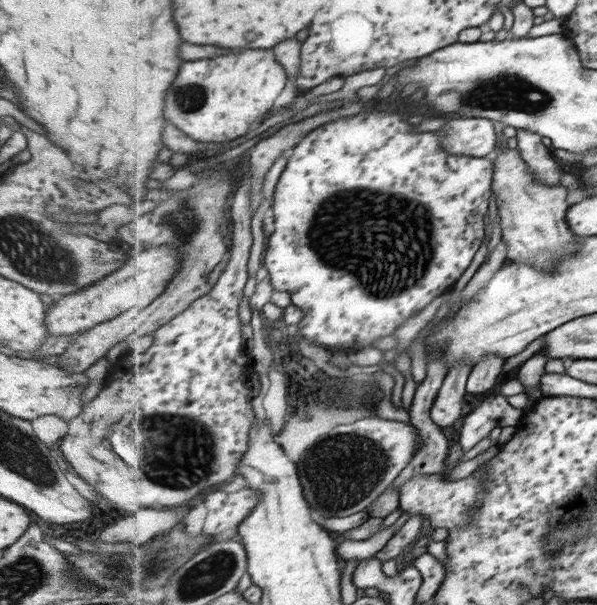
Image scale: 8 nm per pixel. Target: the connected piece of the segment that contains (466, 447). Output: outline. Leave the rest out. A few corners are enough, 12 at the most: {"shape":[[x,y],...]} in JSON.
{"shape":[[506,396],[484,398],[464,418],[459,433],[463,452],[499,426],[516,426]]}

